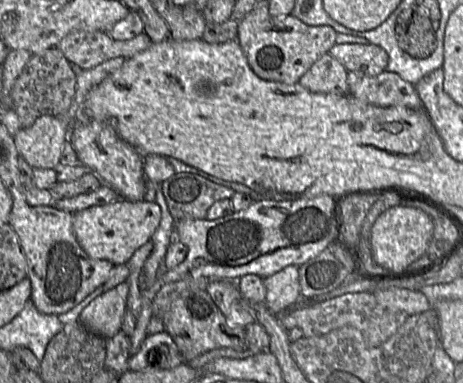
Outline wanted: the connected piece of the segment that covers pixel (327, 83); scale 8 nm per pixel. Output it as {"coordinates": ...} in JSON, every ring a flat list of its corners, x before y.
{"coordinates":[[330,53,320,57,298,84,313,93,349,94,348,70]]}

